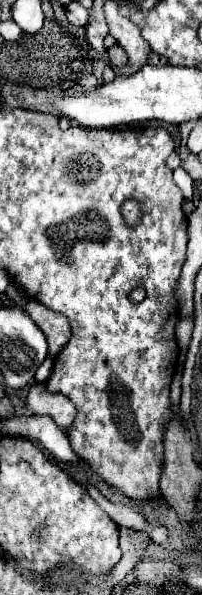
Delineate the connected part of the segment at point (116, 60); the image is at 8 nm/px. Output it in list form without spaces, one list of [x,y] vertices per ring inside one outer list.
[[[114,45],[114,47],[108,49],[108,59],[110,59],[110,65],[118,67],[118,69],[128,65],[128,55],[126,55],[126,51],[120,45]]]

